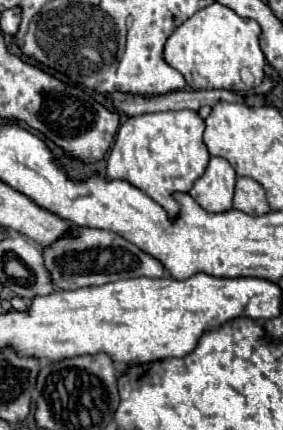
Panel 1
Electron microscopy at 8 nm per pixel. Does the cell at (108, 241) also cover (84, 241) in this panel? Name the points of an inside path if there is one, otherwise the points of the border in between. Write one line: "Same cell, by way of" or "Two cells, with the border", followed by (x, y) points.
Same cell, by way of (96, 237)

